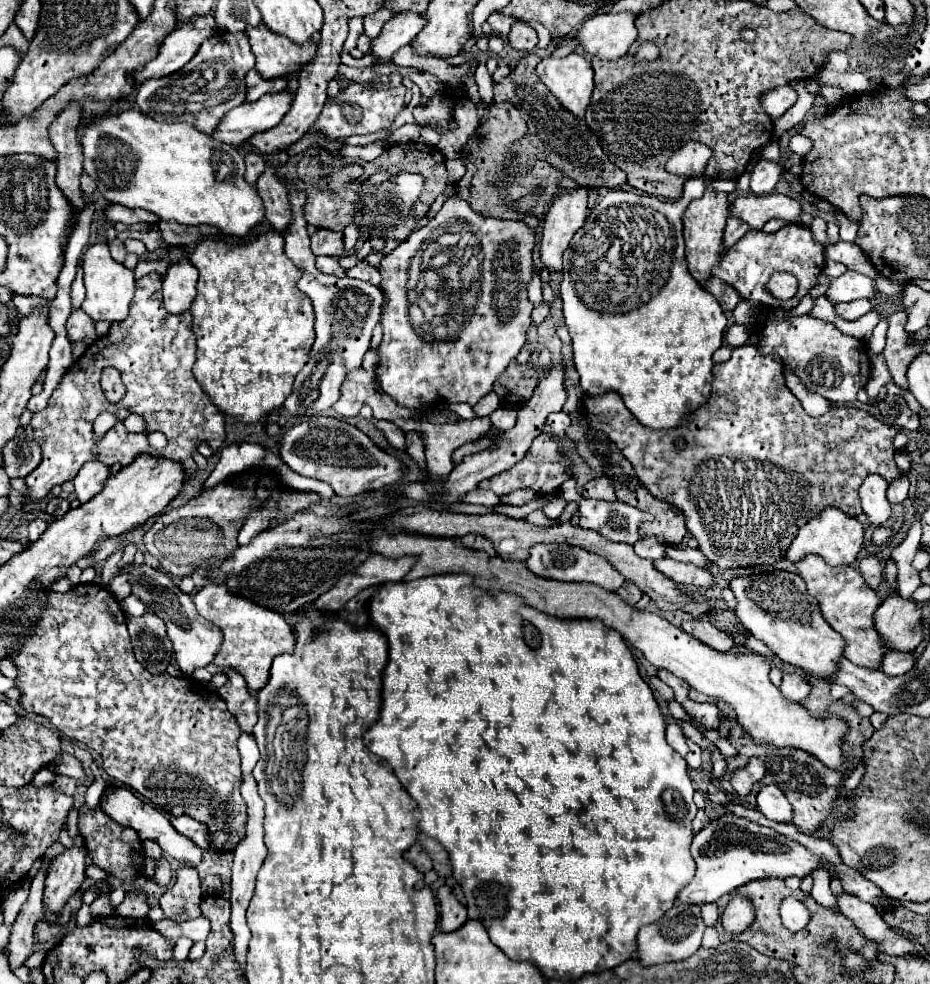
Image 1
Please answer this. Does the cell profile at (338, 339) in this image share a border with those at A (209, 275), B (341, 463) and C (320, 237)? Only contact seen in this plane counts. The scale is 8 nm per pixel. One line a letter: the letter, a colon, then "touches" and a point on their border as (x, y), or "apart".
A: touches (313, 315)
B: touches (312, 415)
C: touches (310, 248)

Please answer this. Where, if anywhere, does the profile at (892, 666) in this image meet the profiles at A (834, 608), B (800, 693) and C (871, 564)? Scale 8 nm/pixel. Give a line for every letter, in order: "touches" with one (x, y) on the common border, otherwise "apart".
A: touches (881, 659)
B: apart
C: apart

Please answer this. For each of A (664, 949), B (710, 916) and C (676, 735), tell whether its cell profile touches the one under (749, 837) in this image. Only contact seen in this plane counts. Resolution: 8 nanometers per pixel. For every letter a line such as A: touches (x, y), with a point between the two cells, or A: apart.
A: touches (688, 903)
B: touches (709, 902)
C: apart

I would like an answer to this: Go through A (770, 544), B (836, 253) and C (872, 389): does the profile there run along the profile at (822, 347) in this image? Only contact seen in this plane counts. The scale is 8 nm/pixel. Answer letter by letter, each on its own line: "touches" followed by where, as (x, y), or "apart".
A: touches (771, 353)
B: apart
C: touches (870, 371)

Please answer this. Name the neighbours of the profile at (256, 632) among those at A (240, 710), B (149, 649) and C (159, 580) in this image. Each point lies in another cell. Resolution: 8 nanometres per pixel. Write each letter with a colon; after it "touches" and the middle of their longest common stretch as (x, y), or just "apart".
A: touches (242, 676)
B: apart
C: touches (210, 622)

